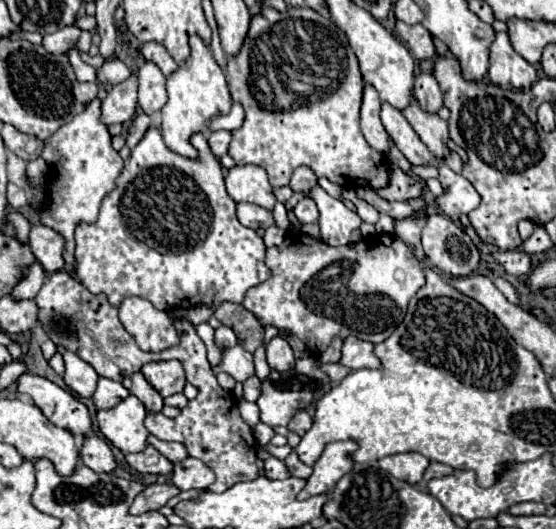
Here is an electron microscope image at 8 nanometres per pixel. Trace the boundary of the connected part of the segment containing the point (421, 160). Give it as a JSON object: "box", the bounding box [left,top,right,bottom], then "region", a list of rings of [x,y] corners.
{"box":[382,102,432,166],"region":[[[388,102],[382,104],[382,124],[396,144],[396,148],[410,160],[414,166],[426,166],[432,158],[430,150],[424,146],[424,142],[418,138],[418,134],[412,130],[408,120],[402,116],[400,110],[392,108]]]}

